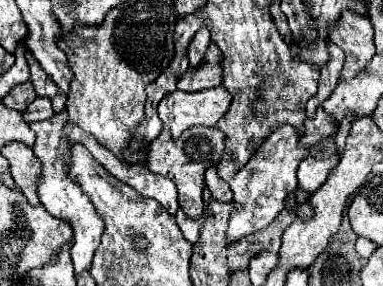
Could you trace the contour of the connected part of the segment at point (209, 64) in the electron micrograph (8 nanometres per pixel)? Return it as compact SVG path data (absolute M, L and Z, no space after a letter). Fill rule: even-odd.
M209 45L205 59L198 67L190 67L187 73L177 81L177 89L195 93L203 89L211 89L221 85L221 67L219 67L219 49L217 45Z

